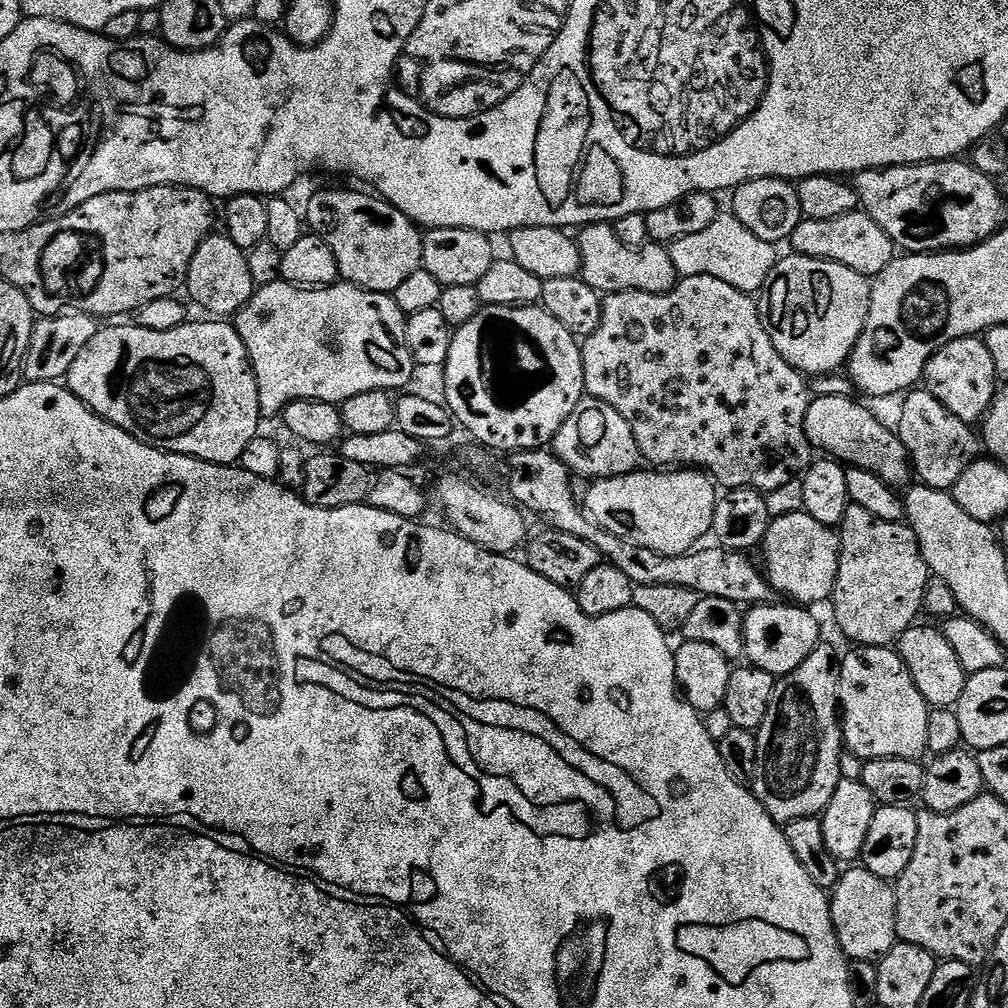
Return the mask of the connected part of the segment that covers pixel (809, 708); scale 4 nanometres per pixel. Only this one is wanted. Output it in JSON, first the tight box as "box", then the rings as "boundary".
{"box":[750,642,840,825],"boundary":[[[821,642],[798,670],[779,677],[770,710],[766,710],[766,718],[756,732],[758,762],[750,788],[781,825],[807,816],[819,817],[840,784],[840,661],[838,652],[836,656],[828,642]]]}

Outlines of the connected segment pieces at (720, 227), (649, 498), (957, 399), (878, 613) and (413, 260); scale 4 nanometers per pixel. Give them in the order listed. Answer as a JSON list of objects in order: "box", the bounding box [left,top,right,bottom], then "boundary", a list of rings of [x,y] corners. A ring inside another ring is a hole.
[{"box":[667,214,778,294],"boundary":[[[721,214],[716,217],[706,230],[699,234],[689,234],[686,238],[678,238],[667,245],[670,258],[674,262],[677,273],[681,277],[709,276],[722,282],[730,282],[734,290],[742,290],[749,294],[759,293],[764,287],[766,278],[770,278],[770,270],[774,270],[778,259],[777,245],[758,238],[738,218],[731,214]]]},{"box":[582,470,718,556],"boundary":[[[637,470],[625,476],[595,481],[591,485],[592,489],[582,496],[583,507],[601,528],[605,528],[610,534],[634,546],[654,550],[663,556],[685,556],[687,552],[693,551],[701,543],[699,540],[704,535],[707,537],[712,531],[714,510],[718,499],[717,485],[699,470],[644,471]]]},{"box":[922,336,998,425],"boundary":[[[967,336],[939,348],[926,366],[922,384],[931,396],[946,406],[946,410],[950,410],[950,414],[970,425],[983,421],[988,415],[988,408],[998,391],[998,379],[990,351],[983,339],[975,336]]]},{"box":[830,503,930,646],"boundary":[[[849,503],[847,515],[838,525],[838,535],[840,565],[830,607],[841,634],[856,646],[895,645],[900,635],[917,623],[916,615],[921,615],[930,579],[914,530],[904,522],[882,522],[882,518],[866,516],[862,506]]]},{"box":[306,188,424,294],"boundary":[[[324,188],[321,192],[314,193],[308,200],[306,224],[315,235],[322,237],[330,250],[334,250],[334,258],[338,258],[341,281],[353,284],[355,288],[392,294],[406,278],[422,268],[424,238],[418,225],[406,218],[402,210],[375,194],[364,192],[351,192],[348,188]]]}]

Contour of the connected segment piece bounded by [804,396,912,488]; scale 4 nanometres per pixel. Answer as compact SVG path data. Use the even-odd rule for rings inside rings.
M847 396L815 397L809 403L804 423L808 443L831 459L876 473L892 487L901 487L912 474L908 451L893 429L884 426L866 407L854 401Z

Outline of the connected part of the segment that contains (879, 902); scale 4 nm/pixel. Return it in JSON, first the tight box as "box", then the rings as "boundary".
{"box":[830,866,896,962],"boundary":[[[852,866],[852,868],[841,875],[840,881],[830,892],[830,903],[832,906],[832,925],[836,931],[838,942],[842,946],[845,956],[849,960],[870,960],[879,962],[896,943],[896,890],[889,881],[878,878],[870,874],[862,866]]]}

